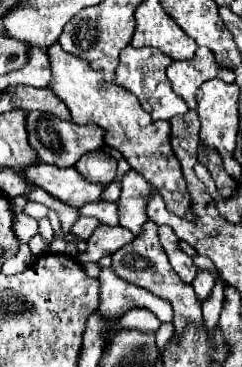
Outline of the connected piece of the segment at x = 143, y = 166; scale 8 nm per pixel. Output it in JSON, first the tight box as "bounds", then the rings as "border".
{"bounds":[47,42,189,218],"border":[[[57,42],[47,48],[49,54],[49,68],[51,68],[51,84],[49,90],[57,94],[65,106],[69,108],[73,122],[85,124],[93,122],[107,134],[107,146],[117,148],[123,158],[129,162],[129,166],[143,174],[147,182],[151,182],[159,194],[163,196],[169,210],[173,210],[177,216],[185,218],[189,216],[189,194],[187,186],[181,174],[181,166],[171,150],[169,142],[169,122],[159,120],[155,122],[137,102],[137,98],[123,90],[123,86],[115,82],[105,82],[103,74],[99,70],[91,70],[91,64],[85,58],[79,58],[75,54],[67,54]]]}

